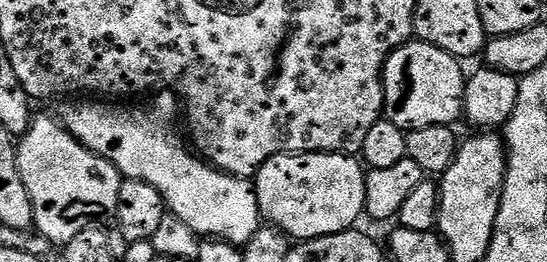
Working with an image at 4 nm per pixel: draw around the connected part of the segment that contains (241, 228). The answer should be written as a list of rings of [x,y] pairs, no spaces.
[[[160,90],[155,93],[147,101],[149,102],[145,108],[115,108],[115,103],[112,102],[92,102],[96,104],[76,104],[80,102],[68,102],[61,112],[58,112],[58,119],[64,128],[70,135],[76,139],[80,144],[84,144],[94,154],[98,154],[102,158],[106,158],[115,168],[120,172],[121,177],[124,180],[137,180],[138,182],[148,182],[150,186],[154,186],[154,190],[158,190],[162,194],[167,211],[173,216],[177,216],[186,228],[189,228],[192,232],[196,233],[200,238],[215,238],[217,240],[223,240],[226,244],[235,244],[237,246],[243,246],[249,244],[254,238],[254,234],[262,226],[262,217],[260,214],[260,207],[258,206],[258,198],[256,197],[256,186],[251,179],[241,178],[239,176],[227,176],[224,172],[219,172],[217,168],[212,167],[207,160],[201,158],[199,155],[191,156],[190,153],[184,149],[182,141],[176,137],[176,112],[178,116],[178,97],[176,93],[167,90]]]

